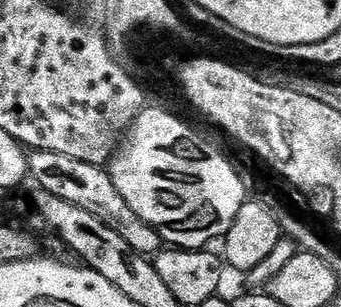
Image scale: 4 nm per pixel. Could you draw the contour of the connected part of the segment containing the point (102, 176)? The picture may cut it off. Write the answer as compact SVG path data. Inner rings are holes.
M35 149L29 153L29 177L37 180L44 192L67 203L75 203L75 207L91 211L91 215L103 219L103 223L119 231L119 235L123 235L123 239L127 239L129 246L137 253L153 255L162 248L163 242L157 230L143 219L139 219L139 215L135 215L131 207L127 207L127 199L119 195L115 183L102 166L71 159L71 155L59 155L59 151Z

